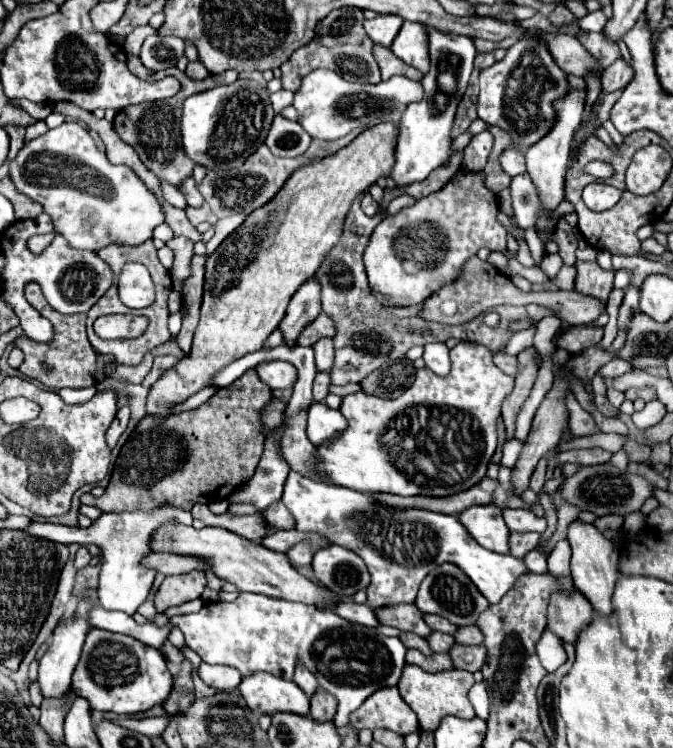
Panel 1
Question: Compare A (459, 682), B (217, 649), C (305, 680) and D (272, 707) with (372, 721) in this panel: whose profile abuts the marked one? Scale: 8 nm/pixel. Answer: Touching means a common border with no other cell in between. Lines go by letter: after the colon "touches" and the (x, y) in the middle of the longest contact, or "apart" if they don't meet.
A: touches (409, 706)
B: touches (366, 698)
C: apart
D: apart

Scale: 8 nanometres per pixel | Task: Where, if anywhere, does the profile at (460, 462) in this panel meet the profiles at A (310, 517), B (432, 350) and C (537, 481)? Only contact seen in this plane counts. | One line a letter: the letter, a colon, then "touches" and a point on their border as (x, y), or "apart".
A: touches (350, 488)
B: touches (436, 373)
C: apart

